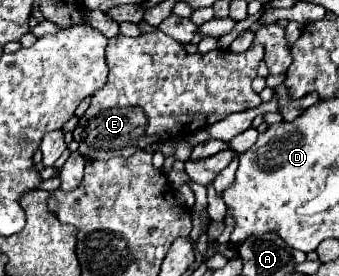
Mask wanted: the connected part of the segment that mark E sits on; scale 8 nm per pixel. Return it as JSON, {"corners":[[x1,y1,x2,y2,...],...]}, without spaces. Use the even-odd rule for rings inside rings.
{"corners":[[160,29,150,33,140,33,138,37,116,35,110,39,106,47,108,59,108,81,102,89,98,89,92,97,88,111,80,117,78,127,72,131,74,139,80,143,78,151,92,159,108,161,112,157,130,157,138,149,144,149,148,143,158,143,170,137,182,137,188,133,202,129,204,125,212,125,230,113,246,111,258,107,262,103,260,95,252,89,250,81,256,77,256,67,264,57,264,47,254,45,244,53,232,53,228,49,214,49,206,55,194,53,188,55,184,45,170,39]]}

